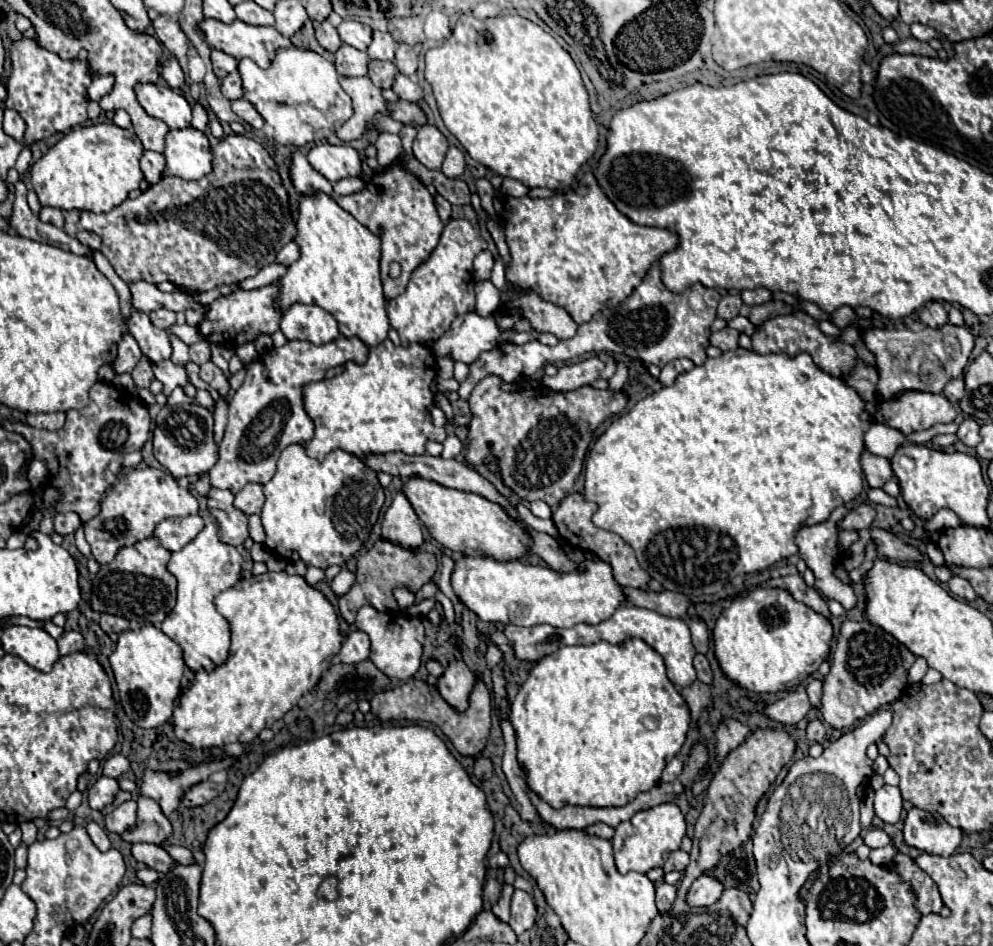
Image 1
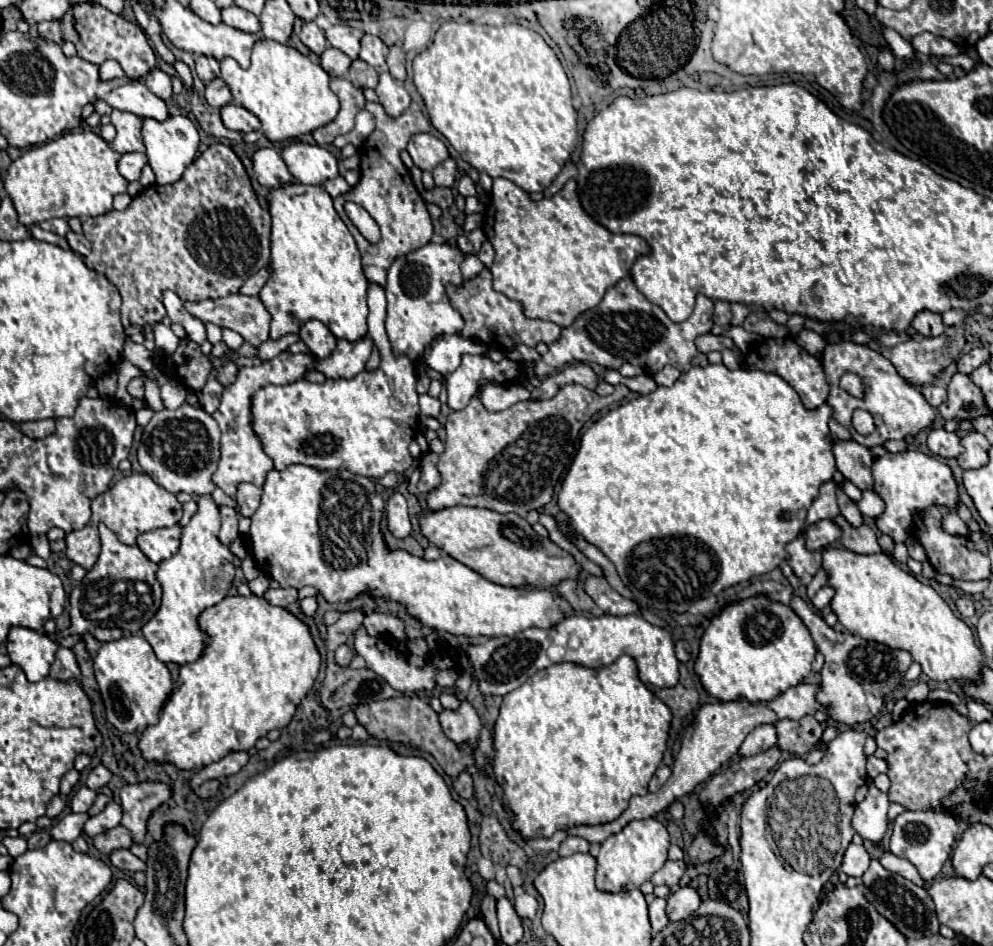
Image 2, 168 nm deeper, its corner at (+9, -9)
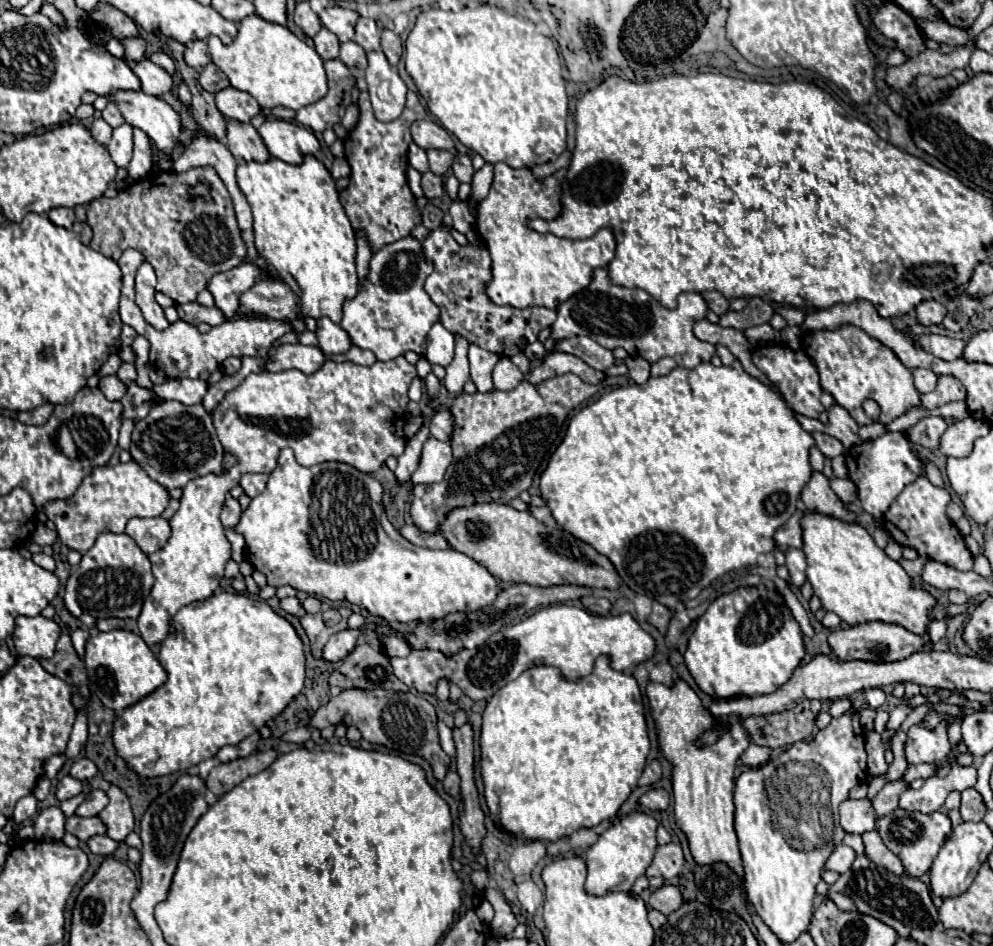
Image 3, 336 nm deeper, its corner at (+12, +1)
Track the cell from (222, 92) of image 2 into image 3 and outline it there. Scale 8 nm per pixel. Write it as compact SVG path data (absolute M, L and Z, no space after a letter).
M212 62L202 68L198 82L200 82L200 86L202 86L206 92L212 92L212 94L216 94L216 92L220 92L220 90L224 90L224 88L230 86L226 74L224 74L218 66L214 66Z

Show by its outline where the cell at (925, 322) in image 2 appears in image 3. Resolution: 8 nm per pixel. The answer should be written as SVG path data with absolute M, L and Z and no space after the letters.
M924 300L916 306L916 314L918 314L920 324L924 324L924 326L940 324L946 316L946 306L936 300Z

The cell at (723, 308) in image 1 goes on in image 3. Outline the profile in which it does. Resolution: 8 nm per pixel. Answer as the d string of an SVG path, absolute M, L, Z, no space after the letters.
M704 292L702 298L706 300L708 308L714 310L718 316L724 314L724 312L728 312L728 300L720 292Z

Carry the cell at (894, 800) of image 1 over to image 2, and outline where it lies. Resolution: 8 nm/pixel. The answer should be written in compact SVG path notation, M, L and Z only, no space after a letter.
M869 780L867 798L855 806L855 814L853 814L855 832L861 834L861 838L865 840L881 842L881 838L887 832L887 824L889 824L887 808L889 808L887 794L879 792L873 786L873 780Z

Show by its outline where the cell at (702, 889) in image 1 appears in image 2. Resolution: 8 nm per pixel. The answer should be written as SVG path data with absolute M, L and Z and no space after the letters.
M681 886L667 896L667 916L669 920L683 920L691 916L701 906L701 898L695 888Z

